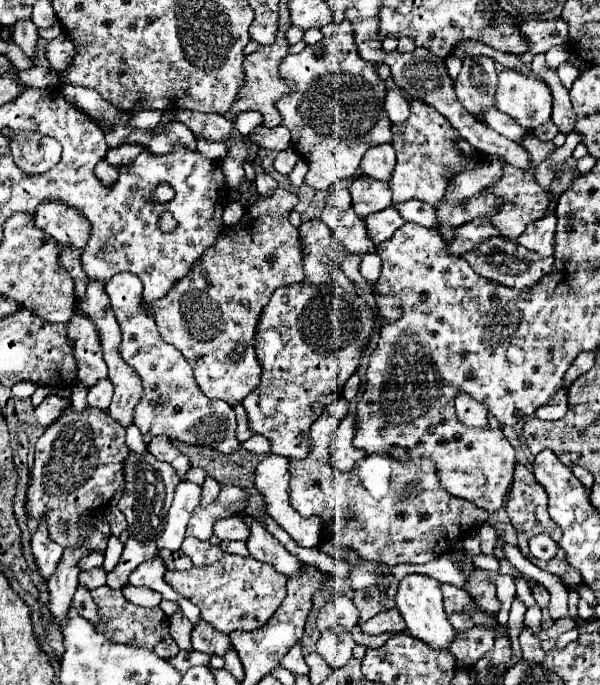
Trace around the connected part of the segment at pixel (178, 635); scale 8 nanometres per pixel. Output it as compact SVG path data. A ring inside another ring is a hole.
M179 610L175 614L169 616L169 632L171 632L171 638L177 642L179 648L185 648L185 650L191 650L191 630L193 630L193 624L185 618L185 614Z

